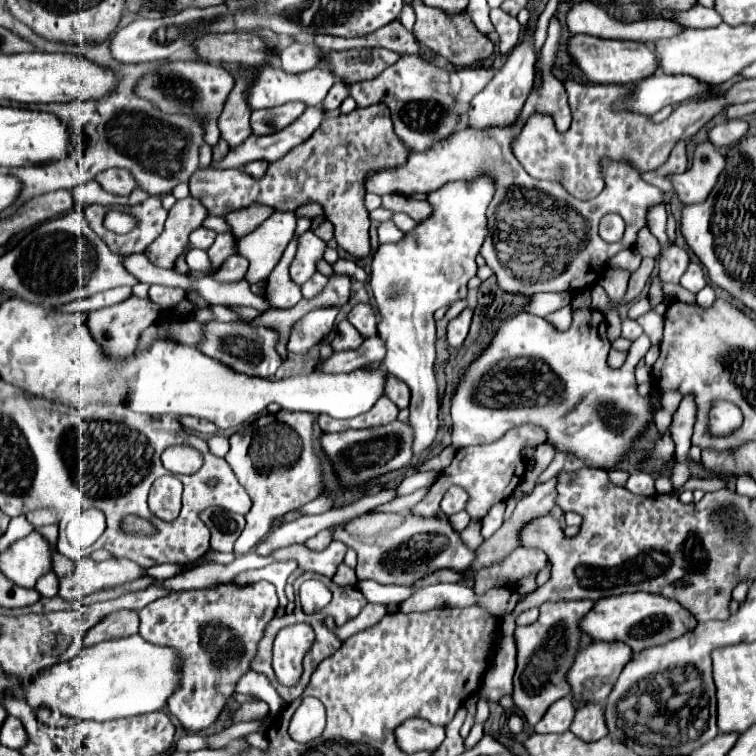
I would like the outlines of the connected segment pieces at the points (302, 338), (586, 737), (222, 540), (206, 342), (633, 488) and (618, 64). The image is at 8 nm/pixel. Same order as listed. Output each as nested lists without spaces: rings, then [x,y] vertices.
[[[314,309],[300,317],[290,331],[290,339],[286,343],[286,349],[290,353],[308,353],[314,345],[318,345],[334,325],[334,319],[340,309]]]
[[[584,705],[576,711],[570,731],[582,741],[596,741],[608,735],[604,723],[604,707],[602,705]]]
[[[218,507],[206,509],[200,517],[206,523],[206,527],[210,529],[212,549],[230,553],[234,547],[234,541],[238,539],[238,535],[244,529],[244,517],[230,513],[230,511],[222,511]]]
[[[220,321],[204,323],[202,329],[204,329],[204,337],[202,337],[198,349],[204,355],[214,357],[216,361],[222,361],[230,369],[236,369],[236,373],[266,379],[266,377],[272,377],[276,373],[276,369],[282,365],[282,361],[274,349],[278,335],[272,329],[264,329],[264,327],[254,329],[246,323],[220,323]]]
[[[643,473],[631,474],[625,488],[636,495],[654,496],[657,494],[653,477]]]
[[[572,35],[568,41],[568,53],[572,63],[584,73],[590,83],[612,83],[612,85],[634,85],[644,77],[656,73],[656,55],[650,47],[640,41],[618,41],[600,39],[592,35]]]

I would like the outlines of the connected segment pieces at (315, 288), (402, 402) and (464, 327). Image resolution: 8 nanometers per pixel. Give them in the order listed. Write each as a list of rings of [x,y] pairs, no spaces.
[[[314,273],[304,285],[302,285],[302,295],[306,297],[306,299],[312,299],[312,297],[316,297],[316,293],[320,293],[322,291],[322,287],[326,285],[326,277],[322,275],[322,273]]]
[[[388,375],[388,379],[386,379],[384,395],[386,395],[388,399],[392,399],[392,401],[396,403],[396,407],[398,407],[398,409],[406,409],[406,407],[408,407],[408,403],[410,403],[408,387],[406,387],[400,379],[396,379],[396,377],[392,377],[392,375]]]
[[[464,309],[456,319],[448,323],[448,345],[450,347],[460,347],[468,335],[468,327],[472,321],[472,309]]]

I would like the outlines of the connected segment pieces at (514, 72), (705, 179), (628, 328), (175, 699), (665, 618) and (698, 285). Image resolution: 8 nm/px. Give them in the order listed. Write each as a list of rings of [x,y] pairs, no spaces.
[[[526,39],[516,45],[504,63],[500,71],[496,71],[494,79],[470,101],[470,107],[466,111],[468,115],[468,127],[478,131],[488,131],[494,127],[512,127],[520,115],[520,109],[524,107],[524,101],[534,85],[534,45]]]
[[[702,143],[694,153],[692,167],[688,167],[684,173],[668,175],[668,181],[682,203],[700,203],[712,191],[718,171],[722,169],[724,155],[712,143]]]
[[[624,319],[624,321],[622,321],[622,337],[624,337],[624,339],[634,341],[634,339],[638,339],[640,335],[642,335],[642,327],[640,327],[636,321],[632,321],[632,319]]]
[[[256,583],[250,589],[242,591],[232,589],[228,585],[220,585],[214,589],[172,593],[168,597],[156,599],[138,613],[142,617],[142,637],[148,643],[178,649],[180,689],[176,689],[176,693],[172,693],[172,697],[168,699],[168,709],[188,731],[202,731],[218,719],[226,699],[234,693],[236,681],[246,671],[250,671],[250,661],[256,655],[258,641],[262,639],[266,625],[274,617],[276,607],[278,607],[276,589],[270,583]]]
[[[632,593],[632,595],[616,595],[616,597],[602,597],[594,601],[590,613],[580,619],[580,633],[592,637],[594,641],[622,641],[626,643],[632,653],[640,653],[646,647],[668,643],[682,633],[696,627],[694,617],[676,601],[652,593]]]
[[[690,263],[688,269],[686,269],[686,273],[684,273],[684,277],[680,279],[680,285],[686,287],[688,291],[692,291],[692,293],[698,293],[706,285],[702,267],[698,263]]]

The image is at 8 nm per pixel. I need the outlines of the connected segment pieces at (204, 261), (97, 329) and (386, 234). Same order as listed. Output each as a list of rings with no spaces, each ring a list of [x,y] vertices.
[[[192,249],[186,253],[186,263],[189,269],[206,273],[212,276],[218,269],[212,269],[207,252],[202,249]]]
[[[136,295],[128,297],[126,301],[118,303],[118,305],[112,305],[112,307],[106,307],[106,309],[98,309],[98,311],[92,311],[90,313],[90,319],[88,319],[88,327],[94,335],[96,341],[100,341],[100,345],[106,349],[106,353],[112,357],[112,359],[122,359],[126,357],[128,353],[136,351],[136,345],[138,345],[138,339],[140,339],[140,333],[154,325],[160,317],[164,317],[166,309],[162,309],[160,305],[156,303],[150,303],[150,299],[140,299]]]
[[[382,221],[378,227],[378,237],[380,237],[380,243],[392,243],[392,241],[400,241],[404,233],[392,221]]]

